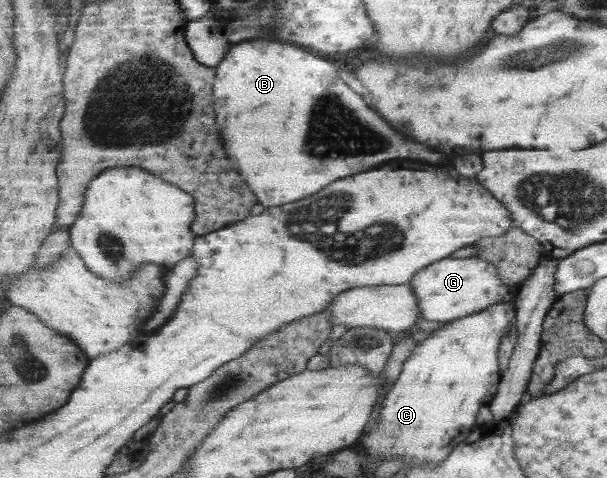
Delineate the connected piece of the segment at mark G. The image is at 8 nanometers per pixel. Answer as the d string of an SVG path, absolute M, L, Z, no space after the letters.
M476 256L438 260L418 272L410 285L417 294L422 318L436 322L451 322L457 318L485 311L503 300L513 298L517 289L508 286L502 280L496 265Z

